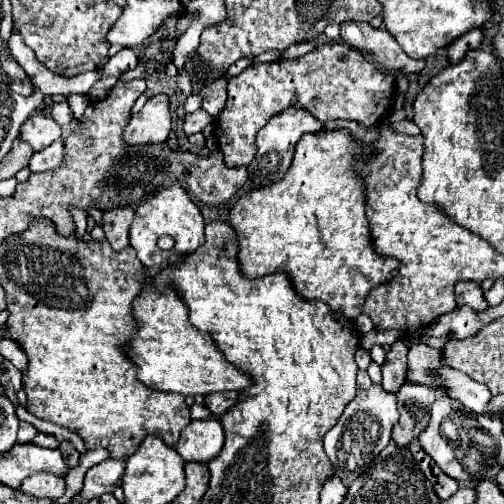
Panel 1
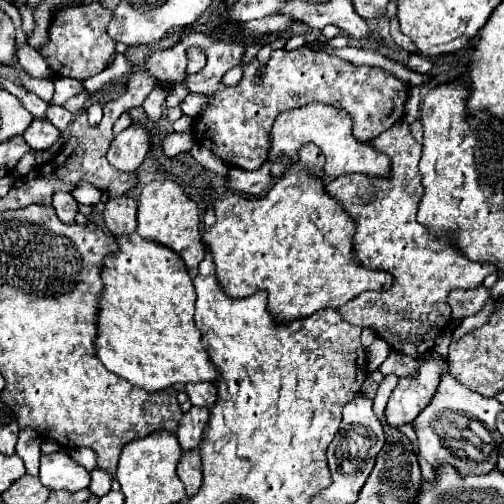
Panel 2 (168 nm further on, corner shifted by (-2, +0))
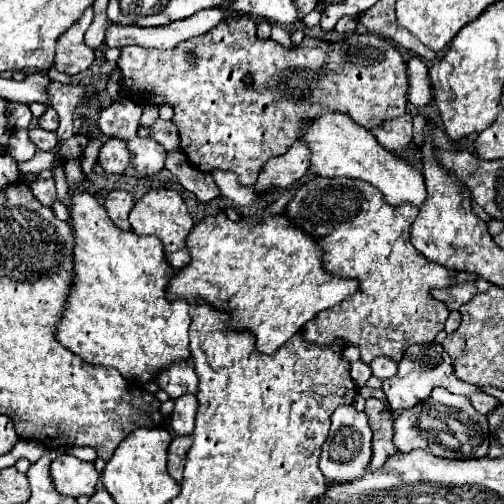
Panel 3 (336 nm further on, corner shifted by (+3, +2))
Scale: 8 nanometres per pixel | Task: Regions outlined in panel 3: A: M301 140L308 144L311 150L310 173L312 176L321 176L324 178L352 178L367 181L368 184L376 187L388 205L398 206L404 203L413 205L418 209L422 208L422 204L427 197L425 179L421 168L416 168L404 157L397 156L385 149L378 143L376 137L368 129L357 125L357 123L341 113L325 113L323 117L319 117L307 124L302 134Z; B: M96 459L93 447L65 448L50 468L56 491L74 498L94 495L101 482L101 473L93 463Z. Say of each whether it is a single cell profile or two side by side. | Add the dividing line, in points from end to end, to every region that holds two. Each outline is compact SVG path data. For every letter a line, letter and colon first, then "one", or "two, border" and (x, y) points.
A: one
B: two, border (63, 453), (69, 453), (92, 462)

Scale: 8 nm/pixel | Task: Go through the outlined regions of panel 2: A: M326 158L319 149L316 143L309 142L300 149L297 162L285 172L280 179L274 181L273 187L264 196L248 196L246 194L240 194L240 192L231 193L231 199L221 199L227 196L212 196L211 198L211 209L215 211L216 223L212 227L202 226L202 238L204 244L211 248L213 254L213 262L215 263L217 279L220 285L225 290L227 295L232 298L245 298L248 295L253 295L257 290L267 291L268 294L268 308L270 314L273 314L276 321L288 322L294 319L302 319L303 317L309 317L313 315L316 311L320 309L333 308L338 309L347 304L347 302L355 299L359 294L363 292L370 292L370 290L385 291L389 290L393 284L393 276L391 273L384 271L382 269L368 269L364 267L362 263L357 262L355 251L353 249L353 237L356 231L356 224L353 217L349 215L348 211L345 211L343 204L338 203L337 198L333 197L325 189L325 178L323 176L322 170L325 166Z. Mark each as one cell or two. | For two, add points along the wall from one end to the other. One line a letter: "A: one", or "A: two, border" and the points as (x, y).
A: one

